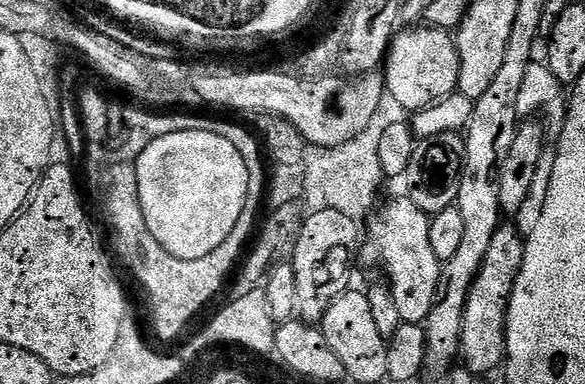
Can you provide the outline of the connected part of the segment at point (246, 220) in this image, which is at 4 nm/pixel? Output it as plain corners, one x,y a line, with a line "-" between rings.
201,118
195,122
192,121
191,126
194,130
215,132
215,136
223,136
223,140
231,140
231,144
235,144
235,148
239,148
239,152
243,156
243,164
247,164
249,191
243,208
243,216
239,216
239,224
235,224
235,228
231,228
231,236
227,236
227,240
223,240
223,244
219,244
219,248
215,248
215,252
211,252
199,260
179,260
175,256
171,256
171,252
167,252
167,248
163,248
163,244
159,244
159,240
155,240
155,236
151,236
151,228
147,228
147,220
143,220
143,208
139,204
139,194
133,194
133,190
117,190
117,186
107,186
109,199
105,202
105,210
109,213
109,222
113,225
114,236
117,237
117,254
129,265
129,270
137,277
138,284
149,293
149,302
153,305
153,326
161,338
179,337
184,332
185,325
196,316
197,310
203,309
220,292
225,277
229,273
231,273
230,275
234,273
239,259
246,253
247,247
254,237
255,227
259,222
257,209
260,208
261,198
263,202
263,195
267,190
267,162
263,157
263,146
258,135
250,127
249,131
245,126
224,122
221,118

